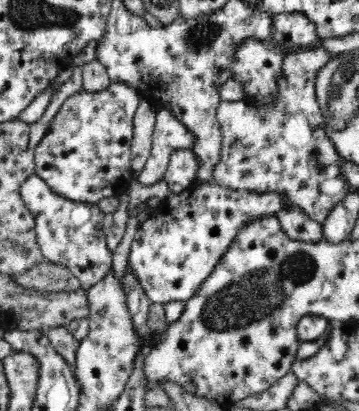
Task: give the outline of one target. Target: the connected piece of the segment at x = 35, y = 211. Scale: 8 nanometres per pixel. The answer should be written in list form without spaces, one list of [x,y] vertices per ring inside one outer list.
[[[32,173],[22,185],[22,199],[35,219],[35,236],[42,255],[63,265],[80,280],[85,290],[113,271],[112,251],[102,230],[104,213],[95,205],[72,202],[51,191],[42,177]]]

